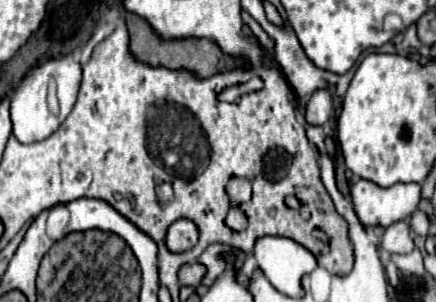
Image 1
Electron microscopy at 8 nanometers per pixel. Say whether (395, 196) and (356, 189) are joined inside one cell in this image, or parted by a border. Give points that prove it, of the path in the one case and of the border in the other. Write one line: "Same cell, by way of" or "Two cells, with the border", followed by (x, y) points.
Same cell, by way of (377, 206), (357, 192)

